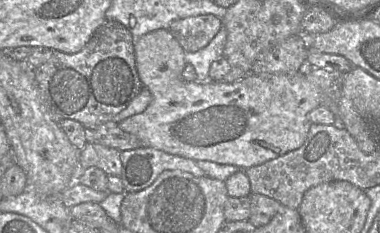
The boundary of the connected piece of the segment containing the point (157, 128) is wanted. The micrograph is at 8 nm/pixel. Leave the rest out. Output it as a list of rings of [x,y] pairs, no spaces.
[[[158,29],[140,37],[137,42],[135,42],[135,59],[139,77],[145,88],[151,92],[152,101],[144,112],[130,116],[126,120],[119,123],[119,127],[123,131],[136,136],[140,141],[141,147],[155,148],[166,153],[185,157],[194,161],[207,160],[219,164],[230,164],[238,166],[242,169],[247,169],[277,158],[289,151],[299,148],[303,144],[311,125],[311,122],[308,119],[308,114],[311,110],[320,105],[320,92],[318,87],[311,81],[310,75],[306,75],[300,71],[295,74],[248,73],[242,79],[232,83],[212,80],[204,83],[186,82],[182,77],[182,72],[187,64],[185,61],[185,51],[170,33],[169,29]]]

